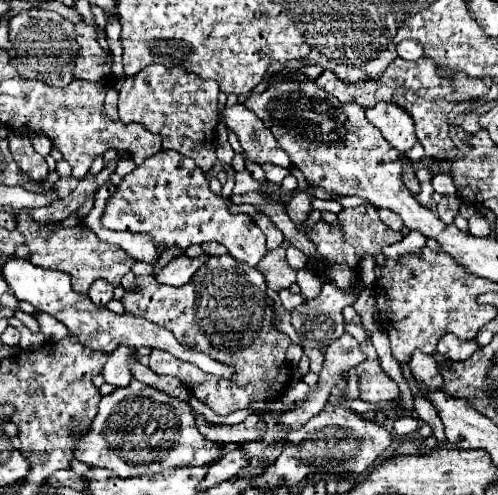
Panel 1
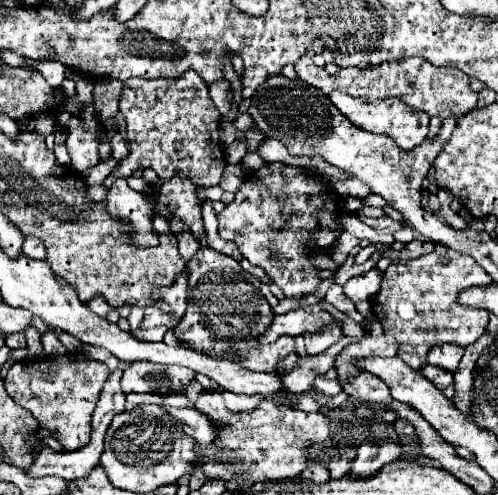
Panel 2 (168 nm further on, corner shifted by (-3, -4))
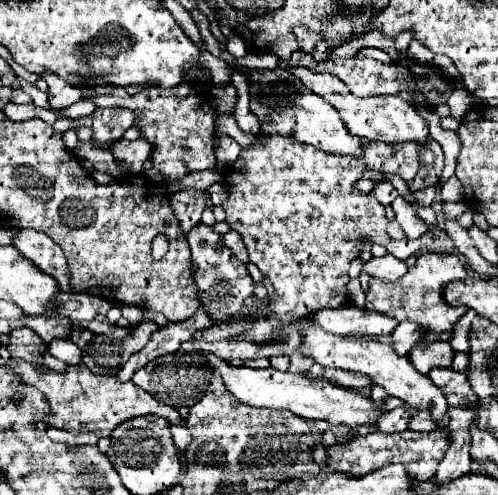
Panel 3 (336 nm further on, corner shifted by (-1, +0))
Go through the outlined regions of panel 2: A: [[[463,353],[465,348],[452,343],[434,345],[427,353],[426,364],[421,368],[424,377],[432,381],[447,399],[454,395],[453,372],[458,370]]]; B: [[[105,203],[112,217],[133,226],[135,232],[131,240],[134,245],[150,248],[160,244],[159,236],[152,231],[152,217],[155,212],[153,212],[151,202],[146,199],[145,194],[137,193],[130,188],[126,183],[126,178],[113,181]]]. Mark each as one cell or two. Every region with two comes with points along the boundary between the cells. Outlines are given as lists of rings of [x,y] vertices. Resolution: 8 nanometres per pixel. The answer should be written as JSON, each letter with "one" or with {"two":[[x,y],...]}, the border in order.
{"A":{"two":[[426,364],[445,368],[452,372]]},"B":"one"}

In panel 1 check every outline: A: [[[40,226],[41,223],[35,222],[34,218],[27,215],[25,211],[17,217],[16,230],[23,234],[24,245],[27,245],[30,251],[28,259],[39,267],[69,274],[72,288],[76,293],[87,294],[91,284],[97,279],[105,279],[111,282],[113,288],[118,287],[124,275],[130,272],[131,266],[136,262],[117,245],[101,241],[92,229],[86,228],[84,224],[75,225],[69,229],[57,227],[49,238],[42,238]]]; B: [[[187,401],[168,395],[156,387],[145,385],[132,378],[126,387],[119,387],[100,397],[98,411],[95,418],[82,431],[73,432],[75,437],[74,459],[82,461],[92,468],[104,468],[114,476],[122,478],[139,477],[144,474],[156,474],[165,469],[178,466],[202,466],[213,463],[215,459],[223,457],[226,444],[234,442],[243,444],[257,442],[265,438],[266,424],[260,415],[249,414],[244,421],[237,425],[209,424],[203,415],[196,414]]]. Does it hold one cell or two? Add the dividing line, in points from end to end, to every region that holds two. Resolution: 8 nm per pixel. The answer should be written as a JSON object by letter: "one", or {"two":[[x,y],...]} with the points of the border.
{"A":"one","B":{"two":[[196,414],[197,425],[201,432],[208,438],[225,444]]}}

